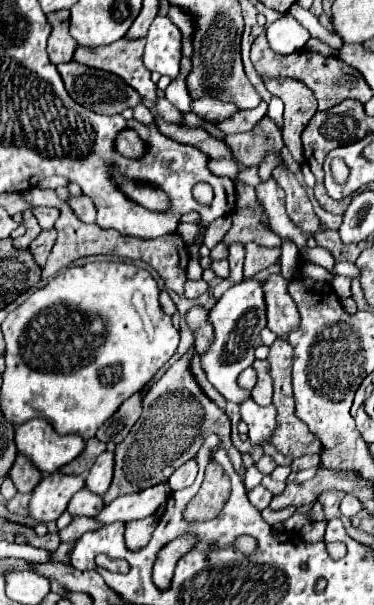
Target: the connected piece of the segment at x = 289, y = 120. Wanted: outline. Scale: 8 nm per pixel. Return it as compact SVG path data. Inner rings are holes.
M273 78L265 80L265 88L279 96L285 104L285 120L283 120L283 140L289 148L295 162L303 164L303 146L301 132L307 122L317 112L317 98L301 80L295 78Z

